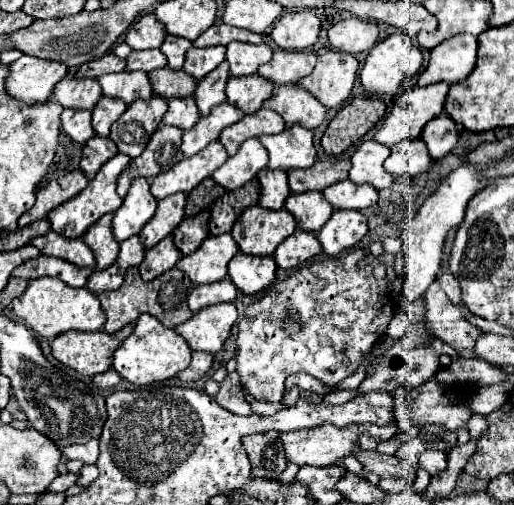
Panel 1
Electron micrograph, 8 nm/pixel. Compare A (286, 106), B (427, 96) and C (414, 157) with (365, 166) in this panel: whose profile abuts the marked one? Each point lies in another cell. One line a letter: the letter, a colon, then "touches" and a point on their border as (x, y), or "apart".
A: apart
B: touches (381, 143)
C: touches (384, 166)

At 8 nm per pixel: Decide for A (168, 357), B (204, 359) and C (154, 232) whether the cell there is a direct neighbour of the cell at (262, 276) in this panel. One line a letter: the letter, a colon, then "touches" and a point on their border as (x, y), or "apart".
A: apart
B: apart
C: apart

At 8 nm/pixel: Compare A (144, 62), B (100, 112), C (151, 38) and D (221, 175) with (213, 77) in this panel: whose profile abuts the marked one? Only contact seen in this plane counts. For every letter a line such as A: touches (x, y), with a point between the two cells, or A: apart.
A: apart
B: apart
C: apart
D: apart

